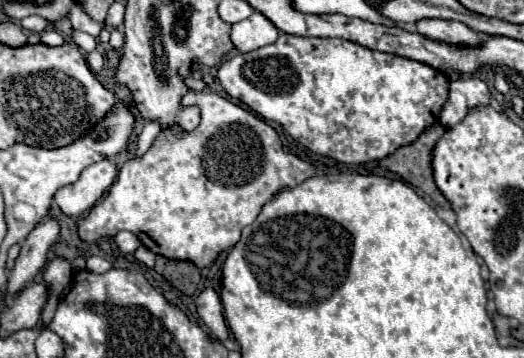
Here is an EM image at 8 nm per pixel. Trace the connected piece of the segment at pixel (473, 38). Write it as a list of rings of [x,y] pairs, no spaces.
[[[420,19],[416,23],[418,33],[432,37],[436,41],[446,41],[452,45],[480,45],[482,35],[474,33],[460,21],[444,21],[444,19]]]

